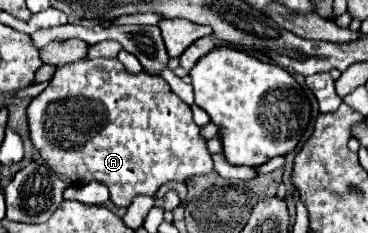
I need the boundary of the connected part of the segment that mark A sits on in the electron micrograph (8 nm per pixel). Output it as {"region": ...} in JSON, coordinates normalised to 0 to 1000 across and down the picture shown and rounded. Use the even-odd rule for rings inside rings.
{"region":[[[223,253],[158,288],[136,365],[87,425],[76,536],[92,631],[147,742],[207,785],[283,785],[299,811],[304,871],[321,888],[348,888],[370,837],[418,837],[457,777],[505,777],[527,751],[565,751],[582,725],[560,597],[543,588],[543,545],[522,519],[516,451],[478,416],[440,330],[359,322],[321,253]]]}

